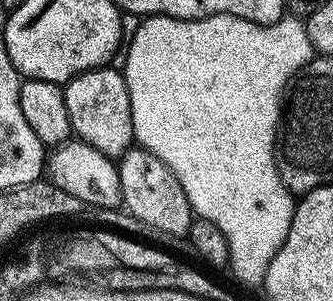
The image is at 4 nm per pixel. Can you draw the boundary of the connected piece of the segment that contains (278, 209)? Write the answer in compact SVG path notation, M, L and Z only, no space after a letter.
M146 16L128 42L124 52L127 66L123 73L127 82L127 90L131 98L131 118L133 119L133 139L142 148L146 148L155 158L159 158L179 178L179 186L183 186L183 194L187 194L187 202L193 208L194 217L215 222L219 230L223 230L223 238L227 238L229 251L228 271L241 284L264 285L267 270L275 254L287 242L287 230L291 230L291 218L295 207L294 193L279 178L277 159L273 153L273 145L277 143L277 122L281 118L281 95L285 92L287 82L303 66L307 66L315 53L311 46L311 38L307 38L304 19L289 20L282 18L274 24L256 24L234 16L208 16L205 20L180 20L170 16Z

